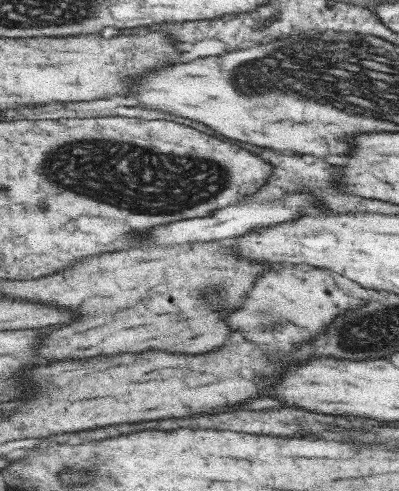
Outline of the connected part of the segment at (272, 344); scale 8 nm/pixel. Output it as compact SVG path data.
M292 263L275 264L273 270L263 272L256 278L253 288L246 294L244 303L239 308L229 309L225 314L231 328L245 334L247 340L261 344L263 348L285 348L289 350L293 344L313 338L337 318L337 314L345 314L347 310L357 308L368 302L365 298L357 298L347 290L337 290L337 284L329 270L301 270Z

